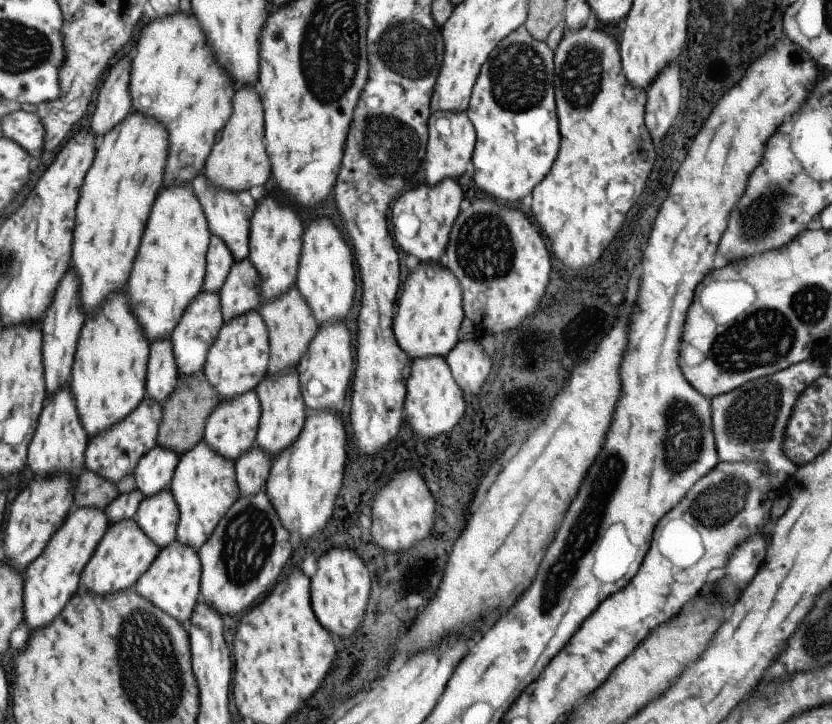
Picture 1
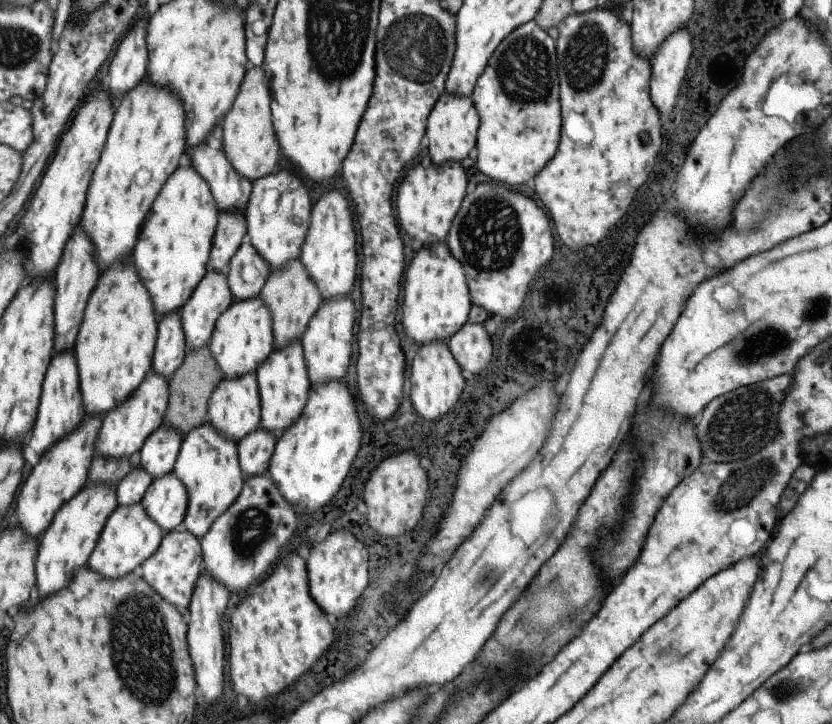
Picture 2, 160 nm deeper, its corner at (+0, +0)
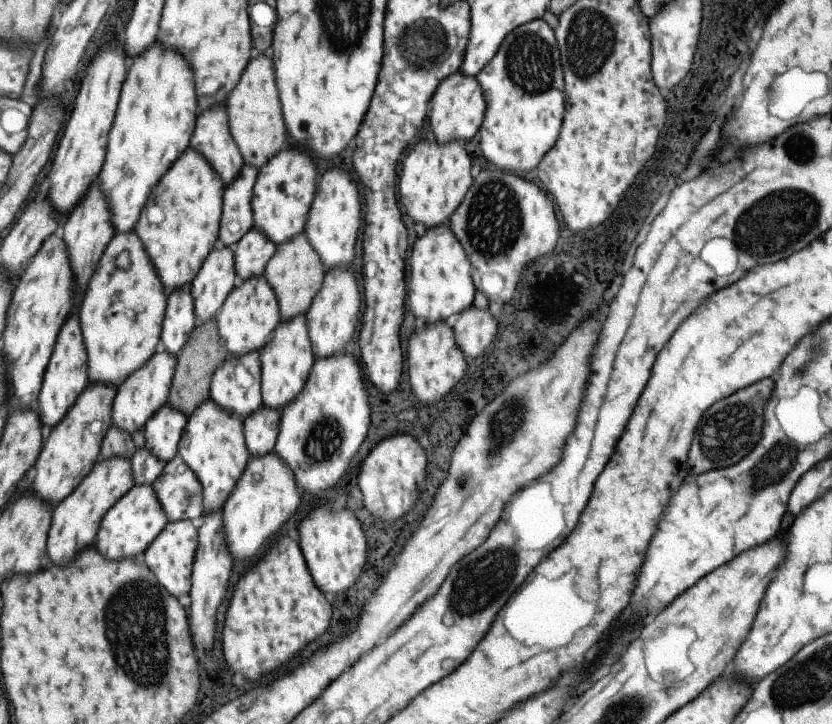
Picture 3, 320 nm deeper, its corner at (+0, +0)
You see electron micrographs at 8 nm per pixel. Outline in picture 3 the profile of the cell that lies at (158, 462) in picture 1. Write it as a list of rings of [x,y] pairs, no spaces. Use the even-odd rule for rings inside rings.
[[[165,404],[144,424],[144,446],[164,464],[176,455],[186,417],[180,410]]]

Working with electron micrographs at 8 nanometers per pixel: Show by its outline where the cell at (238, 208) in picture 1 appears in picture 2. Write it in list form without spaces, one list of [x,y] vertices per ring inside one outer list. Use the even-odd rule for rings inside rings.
[[[219,124],[207,134],[207,140],[203,140],[203,144],[187,150],[185,157],[193,170],[207,184],[211,200],[215,202],[217,212],[241,212],[241,214],[244,214],[244,209],[252,188],[251,183],[243,179],[231,168],[229,160],[223,154],[223,148],[221,148],[221,134],[221,125]]]

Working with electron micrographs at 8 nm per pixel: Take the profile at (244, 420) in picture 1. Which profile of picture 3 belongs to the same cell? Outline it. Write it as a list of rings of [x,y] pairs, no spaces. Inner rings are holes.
[[[249,351],[241,356],[227,356],[226,359],[214,370],[210,380],[209,398],[227,411],[243,420],[251,412],[257,411],[262,404],[260,393],[260,360],[259,351]]]

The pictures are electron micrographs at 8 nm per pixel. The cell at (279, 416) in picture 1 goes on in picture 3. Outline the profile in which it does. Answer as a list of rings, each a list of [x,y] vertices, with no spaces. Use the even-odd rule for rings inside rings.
[[[304,314],[295,315],[286,321],[279,321],[271,331],[270,339],[258,353],[262,404],[267,408],[281,410],[303,388],[315,359],[310,347]]]

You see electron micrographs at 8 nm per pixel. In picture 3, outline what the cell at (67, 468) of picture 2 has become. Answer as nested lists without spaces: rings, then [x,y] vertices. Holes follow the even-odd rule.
[[[89,383],[69,410],[50,428],[35,461],[37,470],[31,490],[45,502],[63,500],[84,479],[99,459],[100,444],[109,428],[116,388],[111,383]]]

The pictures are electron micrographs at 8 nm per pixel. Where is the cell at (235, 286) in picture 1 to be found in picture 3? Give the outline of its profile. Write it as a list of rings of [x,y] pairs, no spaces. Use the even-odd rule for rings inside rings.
[[[251,227],[233,245],[234,269],[238,281],[264,273],[265,263],[273,254],[275,244],[255,227]]]

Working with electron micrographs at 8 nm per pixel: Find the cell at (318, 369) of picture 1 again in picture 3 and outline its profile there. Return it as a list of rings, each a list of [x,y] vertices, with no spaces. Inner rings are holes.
[[[343,267],[324,271],[318,292],[313,295],[309,308],[304,314],[310,347],[315,359],[347,352],[346,349],[357,324],[358,306],[359,294],[353,274]]]

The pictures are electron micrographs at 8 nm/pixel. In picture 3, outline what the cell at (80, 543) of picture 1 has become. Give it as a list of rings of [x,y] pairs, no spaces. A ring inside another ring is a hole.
[[[122,456],[98,459],[84,479],[57,506],[53,506],[47,536],[47,556],[53,564],[65,564],[81,548],[93,546],[103,515],[134,485],[130,459]]]

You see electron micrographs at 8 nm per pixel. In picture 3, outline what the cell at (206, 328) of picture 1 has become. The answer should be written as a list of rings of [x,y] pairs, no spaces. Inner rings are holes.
[[[215,245],[189,284],[195,324],[215,318],[229,291],[237,283],[232,248]]]

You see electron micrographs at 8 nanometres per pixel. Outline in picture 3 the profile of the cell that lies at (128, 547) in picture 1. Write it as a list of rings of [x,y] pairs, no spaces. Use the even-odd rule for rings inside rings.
[[[137,483],[105,512],[100,520],[93,546],[99,550],[101,556],[109,560],[130,559],[142,553],[167,523],[167,517],[156,499],[152,486]]]

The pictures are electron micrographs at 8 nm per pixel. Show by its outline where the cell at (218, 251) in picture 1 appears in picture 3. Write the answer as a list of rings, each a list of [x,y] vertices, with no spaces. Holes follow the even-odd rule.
[[[242,163],[238,177],[224,188],[217,245],[232,248],[254,226],[250,202],[257,173],[255,167]]]

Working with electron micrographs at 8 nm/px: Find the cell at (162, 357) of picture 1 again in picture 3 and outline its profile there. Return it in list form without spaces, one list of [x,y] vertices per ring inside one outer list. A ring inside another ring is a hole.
[[[189,287],[168,291],[164,317],[160,326],[159,348],[176,356],[186,343],[188,332],[195,326],[193,299]]]

